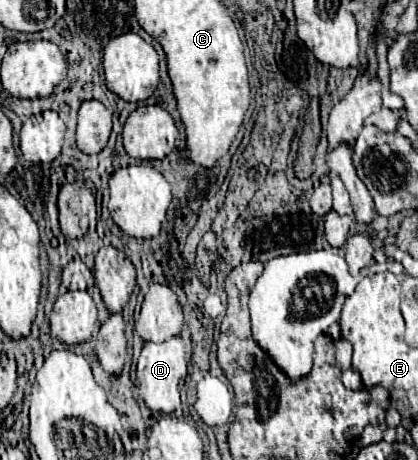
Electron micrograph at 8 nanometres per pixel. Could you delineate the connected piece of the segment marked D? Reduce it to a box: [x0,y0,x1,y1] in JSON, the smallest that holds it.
[136,337,190,415]

